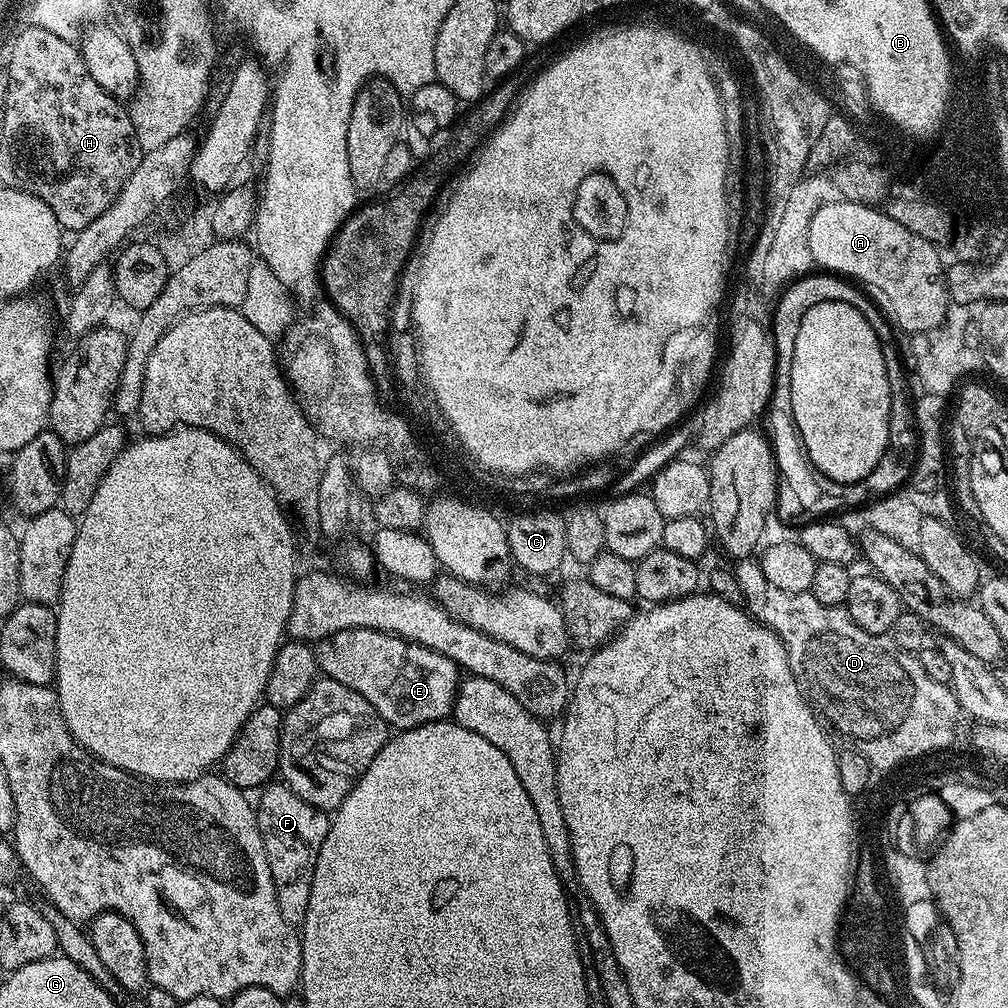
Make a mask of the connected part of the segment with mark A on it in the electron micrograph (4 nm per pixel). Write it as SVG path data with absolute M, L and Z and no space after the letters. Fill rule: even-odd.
M833 205L816 216L812 233L812 252L817 265L829 273L877 288L879 299L888 303L889 320L908 320L908 328L914 332L930 330L932 320L944 314L942 308L947 308L950 301L946 270L936 254L937 247L899 225L879 208Z

